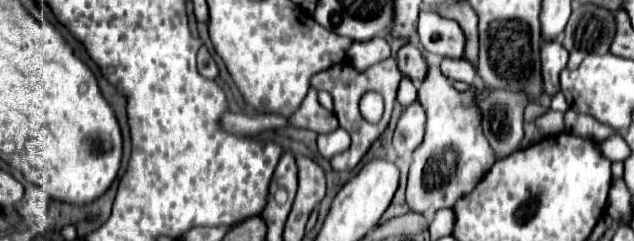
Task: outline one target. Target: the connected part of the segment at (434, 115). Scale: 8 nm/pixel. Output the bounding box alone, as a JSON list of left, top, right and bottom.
[406,57,496,213]

